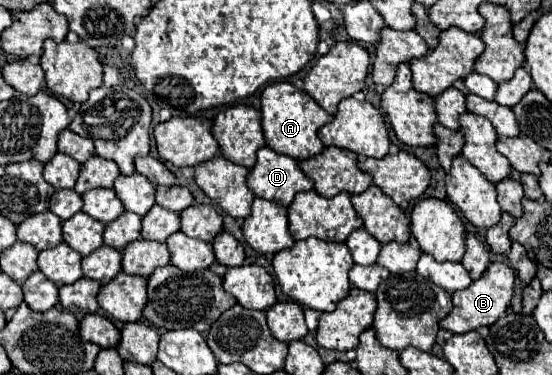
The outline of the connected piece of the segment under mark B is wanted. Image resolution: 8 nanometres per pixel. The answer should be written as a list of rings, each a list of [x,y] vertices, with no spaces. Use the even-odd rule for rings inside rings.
[[[503,262],[489,264],[489,268],[485,270],[485,274],[479,280],[475,280],[469,288],[453,294],[453,310],[445,320],[439,322],[439,326],[453,334],[465,334],[465,332],[477,330],[481,326],[495,324],[511,304],[513,286],[515,286],[515,272],[507,264],[503,264]]]

